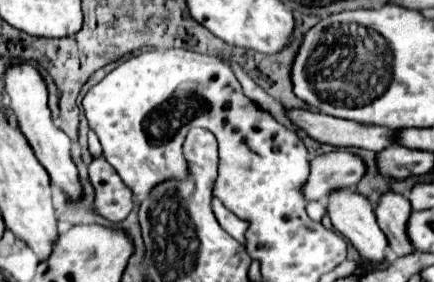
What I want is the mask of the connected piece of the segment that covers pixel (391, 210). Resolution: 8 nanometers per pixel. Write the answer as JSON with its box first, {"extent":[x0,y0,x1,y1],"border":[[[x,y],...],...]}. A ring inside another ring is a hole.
{"extent":[375,192,413,256],"border":[[[383,192],[375,206],[375,216],[379,222],[379,228],[387,236],[389,248],[397,256],[405,256],[413,252],[413,246],[409,242],[409,236],[405,232],[405,224],[411,214],[411,204],[405,196],[395,192]]]}

